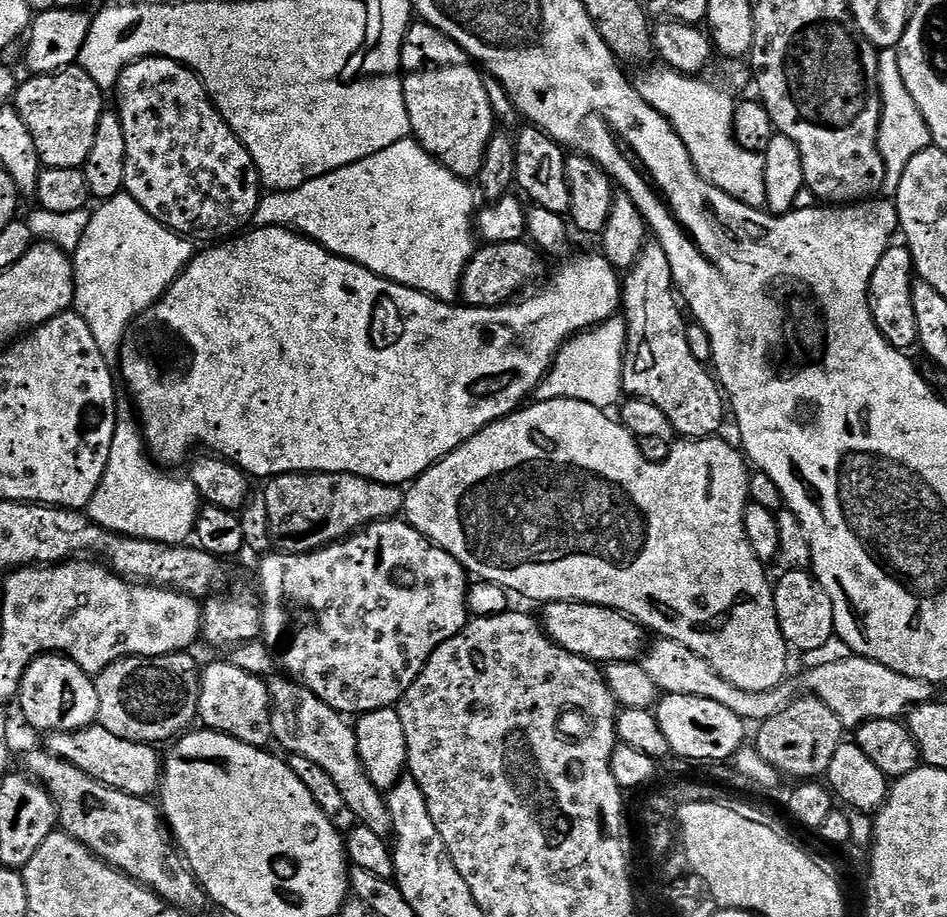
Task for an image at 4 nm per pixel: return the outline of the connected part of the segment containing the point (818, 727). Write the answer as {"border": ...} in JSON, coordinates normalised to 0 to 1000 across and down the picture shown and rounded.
{"border":[[[856,757],[850,763],[837,762],[826,779],[806,786],[801,791],[796,815],[805,828],[823,842],[825,847],[837,846],[841,853],[857,853],[873,843],[876,830],[881,828],[881,818],[889,810],[892,794],[887,784],[876,774],[876,770]]]}

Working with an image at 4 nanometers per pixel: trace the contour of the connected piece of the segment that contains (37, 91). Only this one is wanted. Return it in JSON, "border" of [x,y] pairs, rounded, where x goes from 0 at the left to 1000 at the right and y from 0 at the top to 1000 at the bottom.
{"border":[[[83,72],[67,74],[53,83],[35,82],[30,86],[34,87],[25,87],[18,96],[15,116],[36,150],[43,180],[46,183],[88,184],[103,146],[103,133],[112,121],[111,101]]]}

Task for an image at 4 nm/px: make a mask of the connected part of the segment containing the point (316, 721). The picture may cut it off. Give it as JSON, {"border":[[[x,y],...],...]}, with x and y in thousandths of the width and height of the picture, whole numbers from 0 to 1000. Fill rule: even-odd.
{"border":[[[307,740],[289,742],[285,746],[289,776],[293,782],[300,781],[300,794],[290,795],[290,806],[301,807],[305,821],[327,827],[327,831],[336,831],[336,835],[340,835],[340,840],[353,848],[361,870],[365,870],[365,879],[370,879],[373,891],[383,902],[395,905],[395,909],[400,912],[413,913],[416,906],[410,875],[402,860],[396,859],[386,844],[378,822],[375,793],[325,750]]]}

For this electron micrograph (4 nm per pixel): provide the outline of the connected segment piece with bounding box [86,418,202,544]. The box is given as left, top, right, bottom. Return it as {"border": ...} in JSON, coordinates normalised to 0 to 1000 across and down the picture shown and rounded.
{"border":[[[124,457],[120,482],[116,486],[116,499],[112,504],[112,517],[108,517],[108,526],[93,550],[91,562],[115,582],[146,589],[165,589],[168,593],[194,593],[197,585],[200,588],[206,581],[207,564],[211,562],[213,546],[202,522],[185,523],[182,519],[172,519],[161,511],[161,505],[163,506],[163,502],[154,487],[147,461],[143,457]]]}

